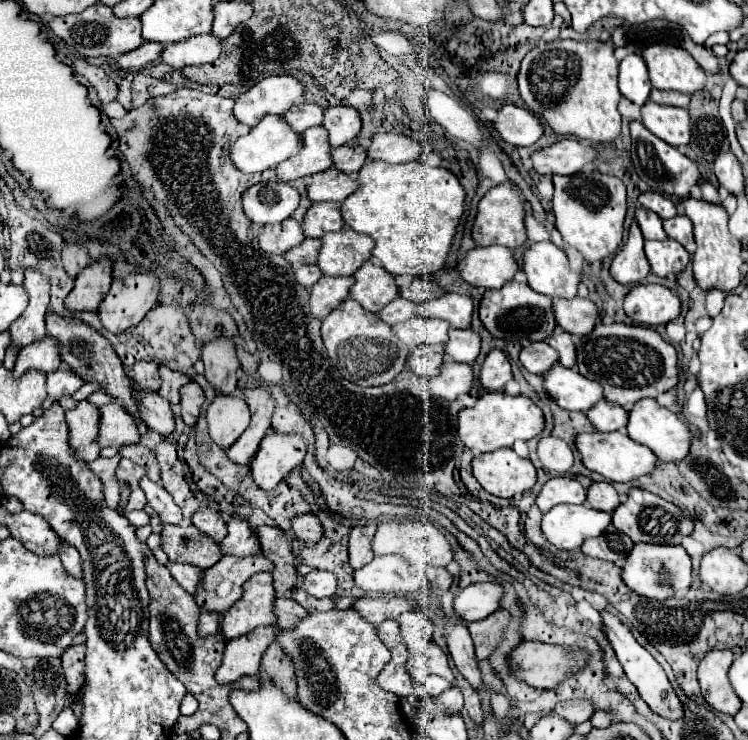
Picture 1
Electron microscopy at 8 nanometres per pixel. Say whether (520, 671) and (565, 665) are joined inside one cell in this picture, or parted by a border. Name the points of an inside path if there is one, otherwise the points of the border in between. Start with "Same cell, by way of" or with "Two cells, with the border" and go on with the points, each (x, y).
Same cell, by way of (523, 673)

